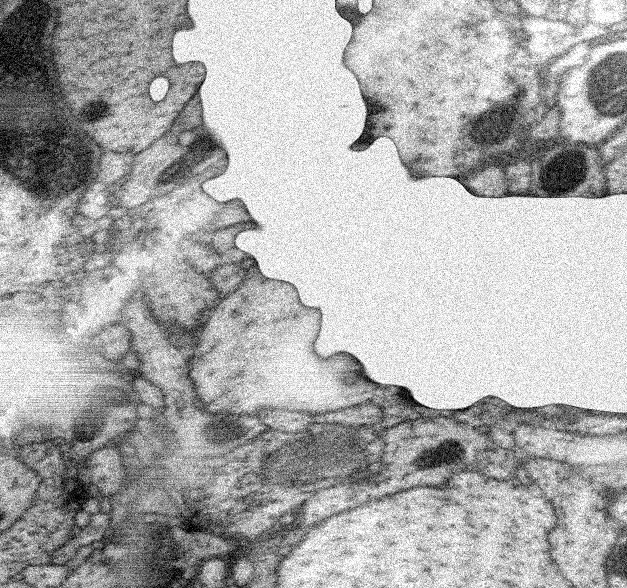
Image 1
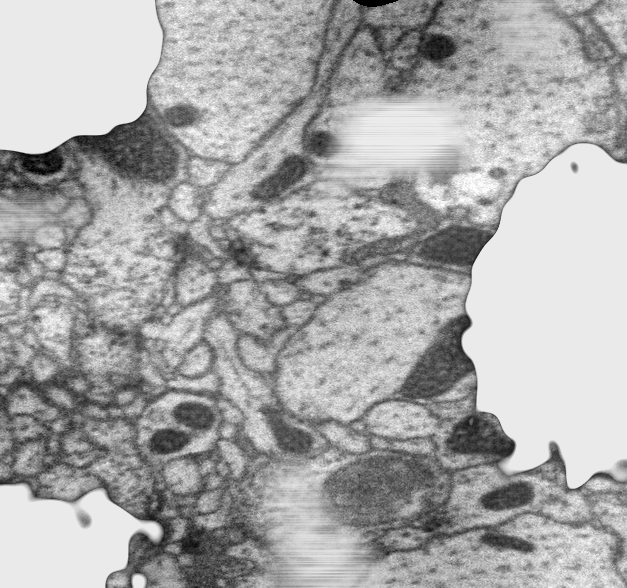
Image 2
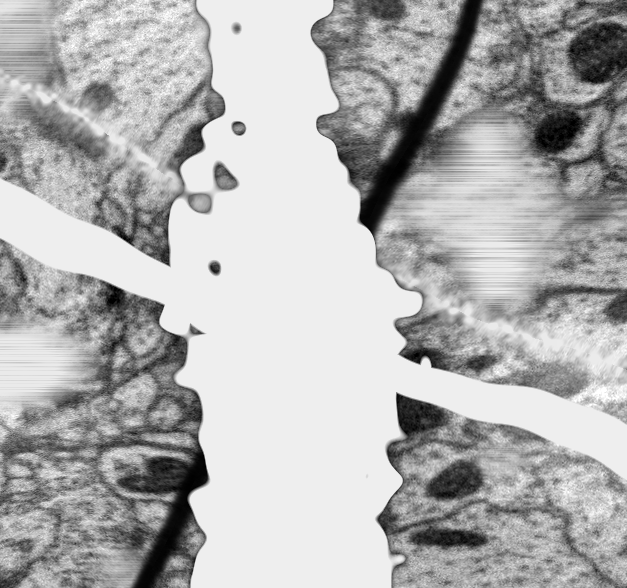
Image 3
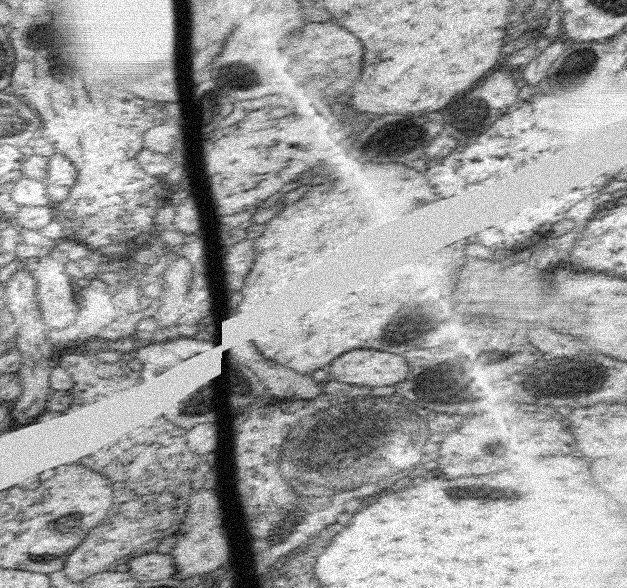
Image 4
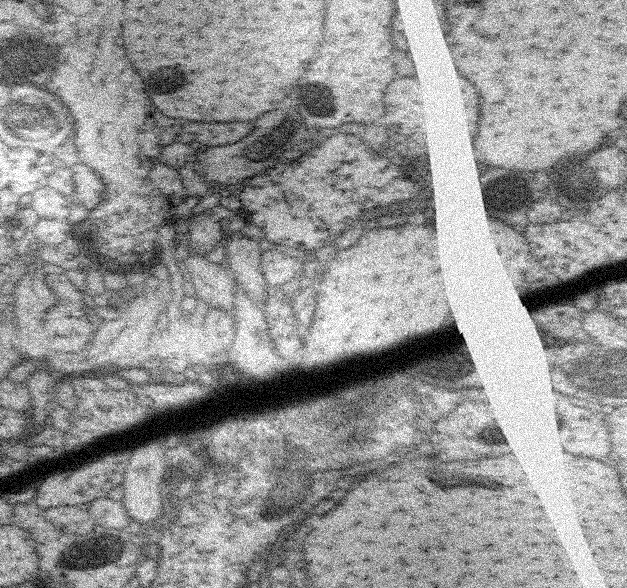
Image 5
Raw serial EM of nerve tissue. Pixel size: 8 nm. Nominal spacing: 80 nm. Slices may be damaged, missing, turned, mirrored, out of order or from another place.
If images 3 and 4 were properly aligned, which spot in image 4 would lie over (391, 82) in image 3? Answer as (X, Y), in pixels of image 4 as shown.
(355, 33)

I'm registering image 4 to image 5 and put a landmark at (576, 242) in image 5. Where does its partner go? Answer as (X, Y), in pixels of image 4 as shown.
(472, 166)

